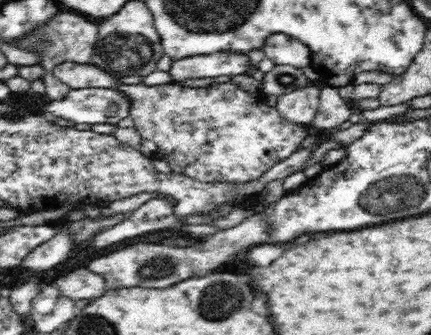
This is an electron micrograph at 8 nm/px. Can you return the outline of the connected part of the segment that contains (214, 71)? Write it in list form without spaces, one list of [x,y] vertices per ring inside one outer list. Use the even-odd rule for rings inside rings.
[[[219,51],[209,55],[193,56],[180,60],[172,60],[169,75],[174,83],[185,79],[203,79],[204,77],[216,78],[225,75],[240,76],[249,75],[261,82],[264,77],[257,65],[252,65],[247,53],[240,51]]]

